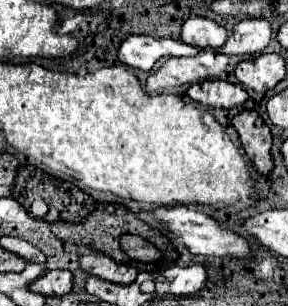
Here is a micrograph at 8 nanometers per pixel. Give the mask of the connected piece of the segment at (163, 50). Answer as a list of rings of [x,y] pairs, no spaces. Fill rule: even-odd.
[[[128,36],[120,50],[118,50],[118,60],[130,68],[138,70],[152,70],[152,66],[160,58],[168,56],[194,56],[200,52],[194,46],[188,46],[180,40],[172,38],[152,38],[152,36]]]

